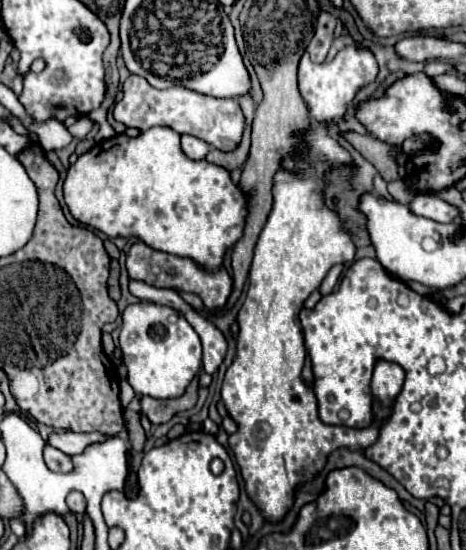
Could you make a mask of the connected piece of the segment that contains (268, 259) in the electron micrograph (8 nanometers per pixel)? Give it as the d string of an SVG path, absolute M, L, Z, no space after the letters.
M344 47L334 61L326 63L326 69L312 63L304 53L298 87L312 123L308 129L294 131L294 137L300 139L298 149L282 159L274 175L274 205L256 243L246 301L238 311L238 351L222 383L222 401L238 425L228 445L234 451L248 497L268 523L280 523L286 517L296 499L294 489L300 483L312 481L326 463L326 457L338 447L364 450L378 439L382 420L392 413L392 403L404 383L404 369L400 365L384 359L376 361L370 384L376 420L366 429L348 429L320 421L316 395L306 387L300 373L306 349L298 313L308 295L320 287L330 267L350 263L356 255L356 245L350 233L344 231L342 217L324 203L326 169L322 165L328 165L328 169L340 165L354 167L352 155L328 135L328 127L344 121L350 101L362 87L374 83L376 77L378 61L368 47Z

